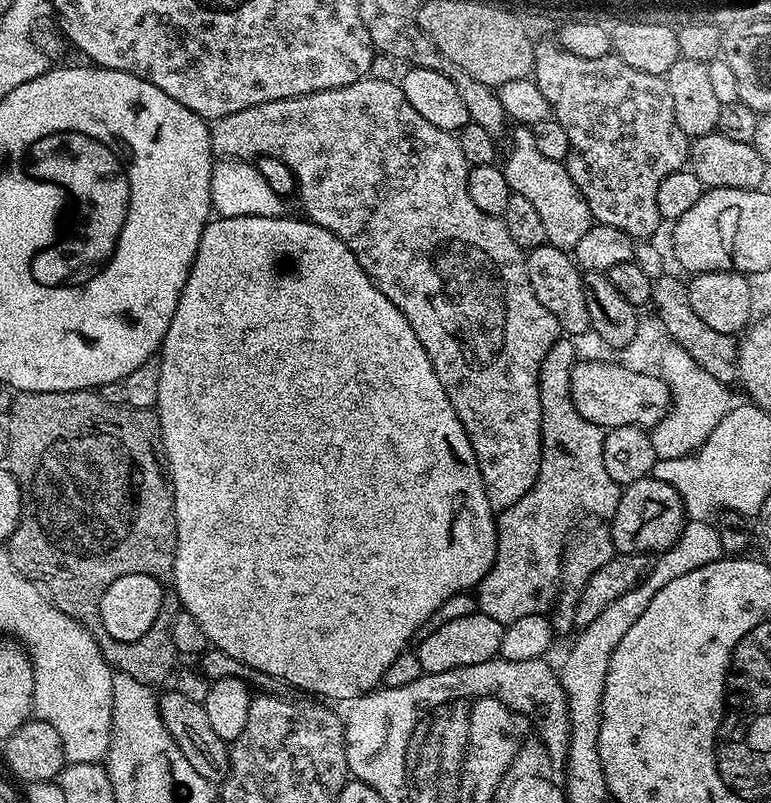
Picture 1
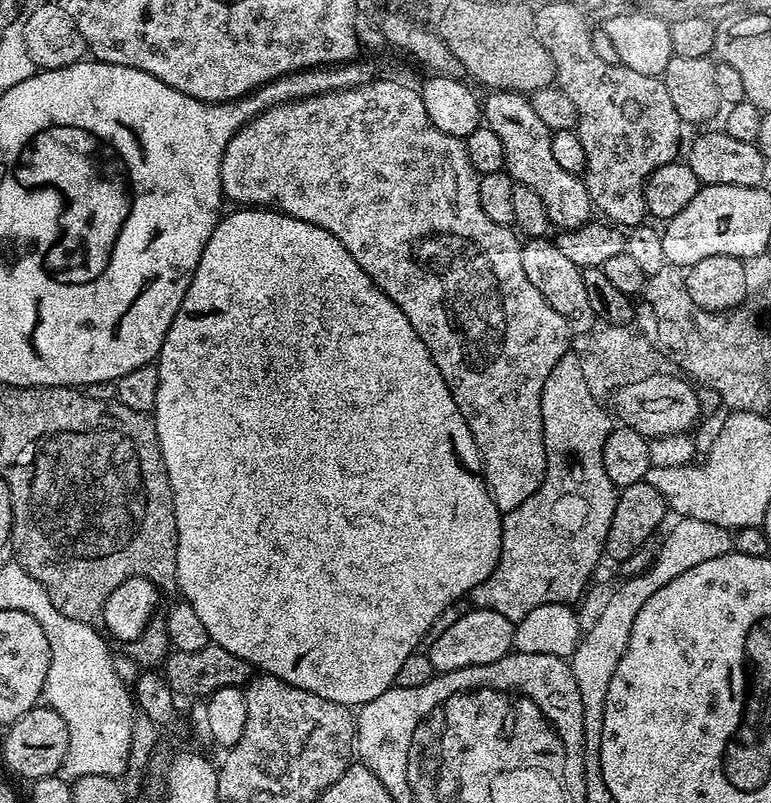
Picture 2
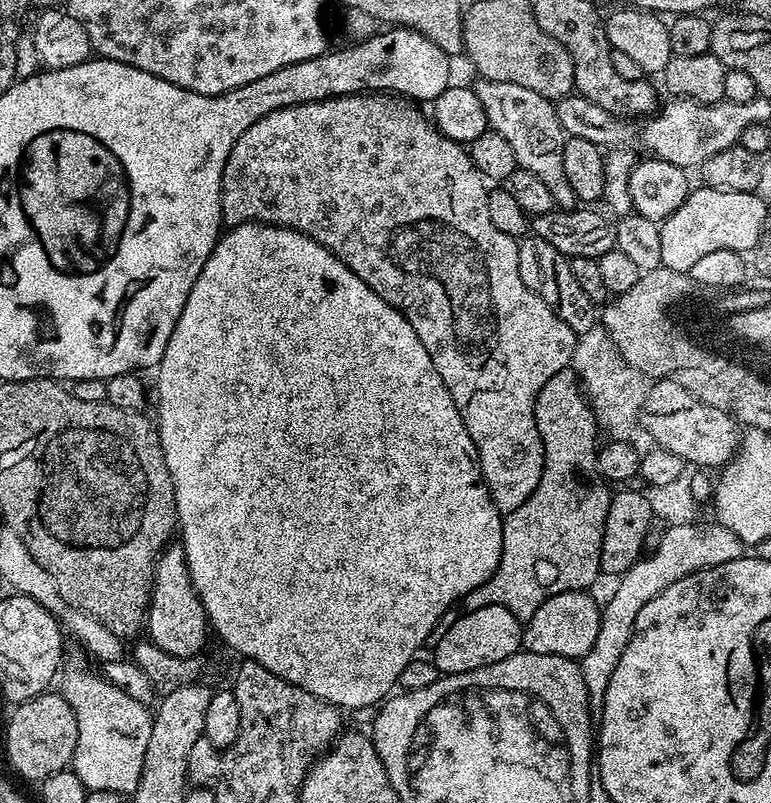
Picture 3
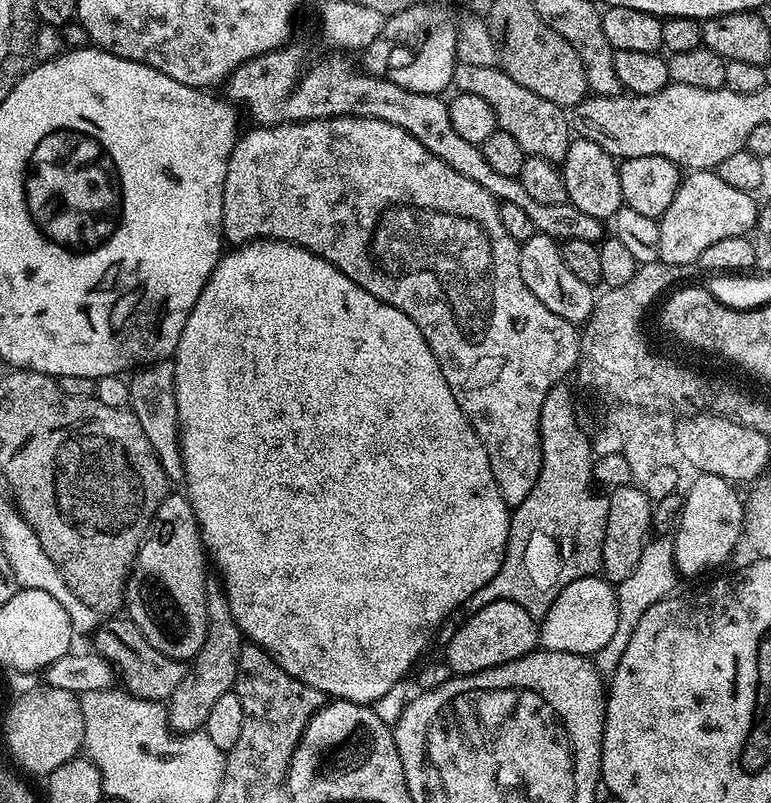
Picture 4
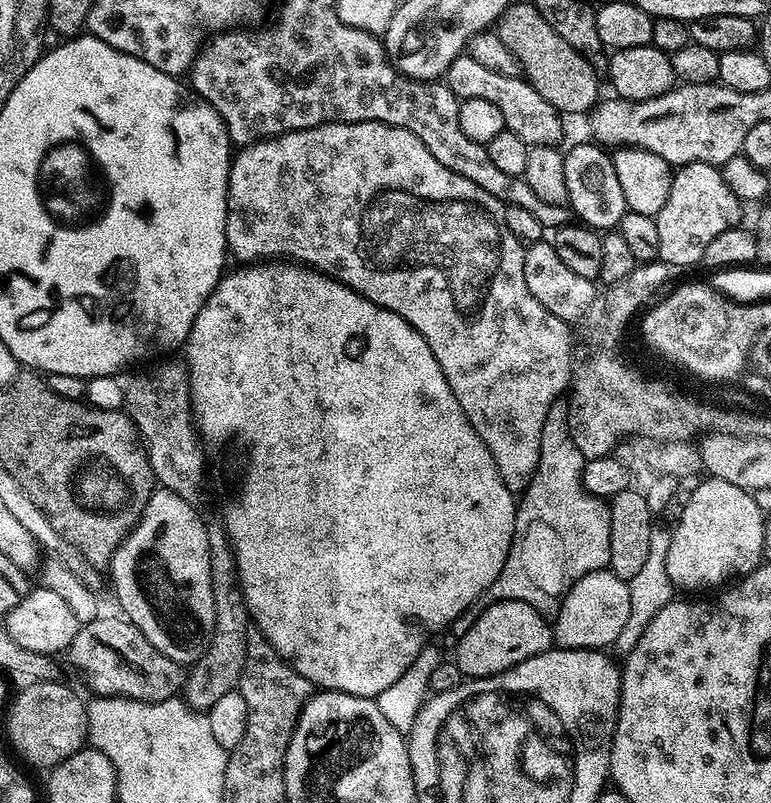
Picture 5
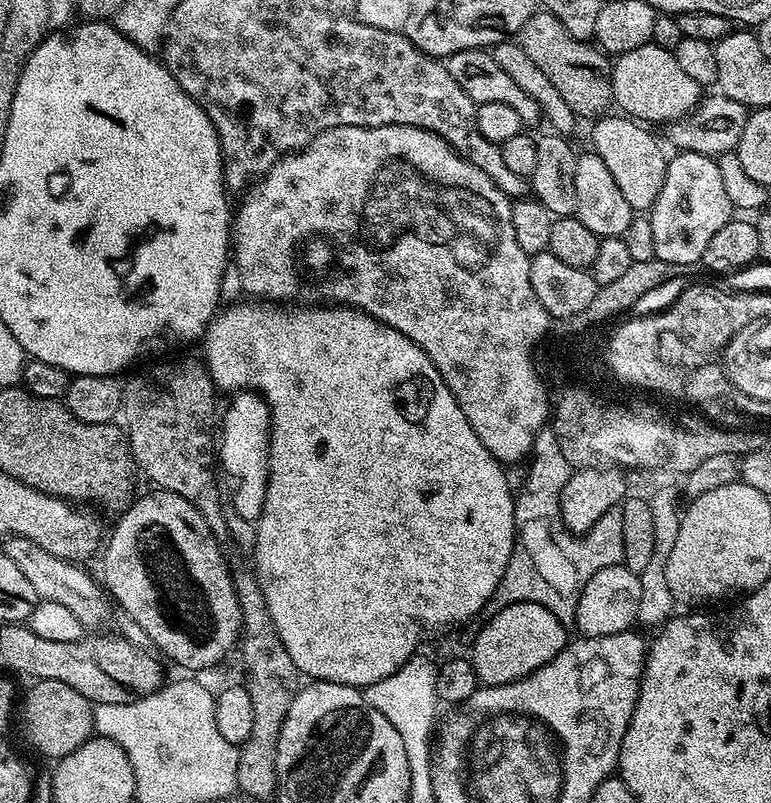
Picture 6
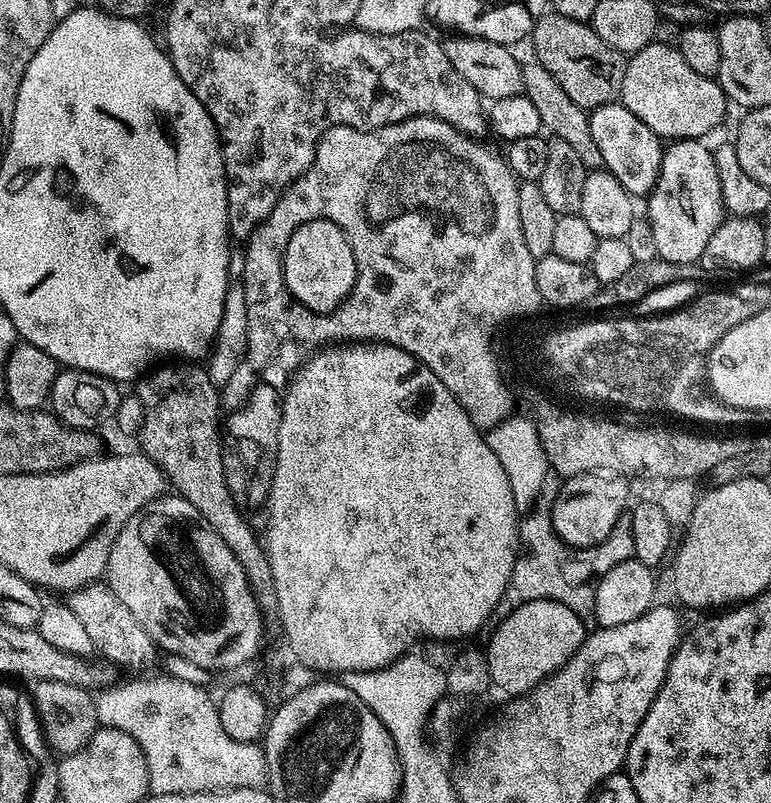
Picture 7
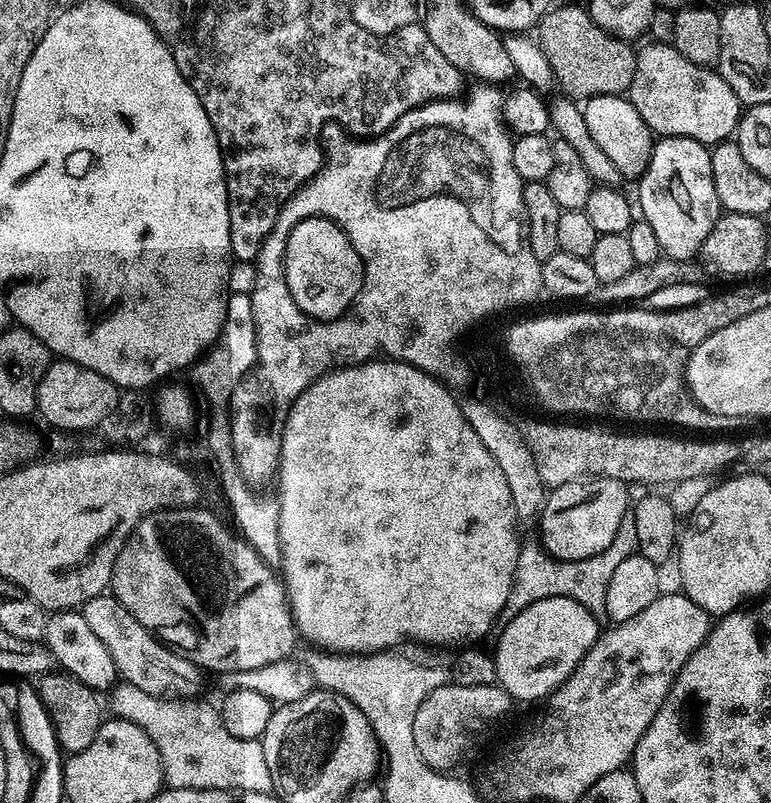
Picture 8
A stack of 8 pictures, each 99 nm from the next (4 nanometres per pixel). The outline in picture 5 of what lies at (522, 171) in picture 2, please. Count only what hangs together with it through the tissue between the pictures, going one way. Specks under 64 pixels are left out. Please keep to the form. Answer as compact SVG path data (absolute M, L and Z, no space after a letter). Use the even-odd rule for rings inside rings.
M465 54L454 58L454 62L450 62L446 83L449 90L461 101L470 98L486 98L486 102L494 102L494 106L502 110L504 126L514 134L518 134L522 142L530 146L534 144L556 146L561 143L560 135L564 132L564 124L560 121L563 120L561 113L557 112L554 106L550 106L550 102L546 102L546 98L542 98L542 94L538 94L538 90L534 90L534 86L526 79L520 76L498 74L498 70L481 66L471 54Z

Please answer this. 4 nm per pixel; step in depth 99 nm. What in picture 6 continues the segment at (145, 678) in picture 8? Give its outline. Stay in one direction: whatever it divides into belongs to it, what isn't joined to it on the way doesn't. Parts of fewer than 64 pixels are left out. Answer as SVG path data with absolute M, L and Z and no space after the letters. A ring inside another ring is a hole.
M13 535L5 539L2 544L2 551L8 555L10 562L26 574L30 586L34 586L34 594L37 601L58 602L61 606L66 606L66 610L74 613L74 618L78 618L81 629L96 630L100 623L108 616L109 597L105 589L99 583L96 584L83 572L81 565L68 560L60 560L56 556L51 556L40 546L25 540L23 536Z

